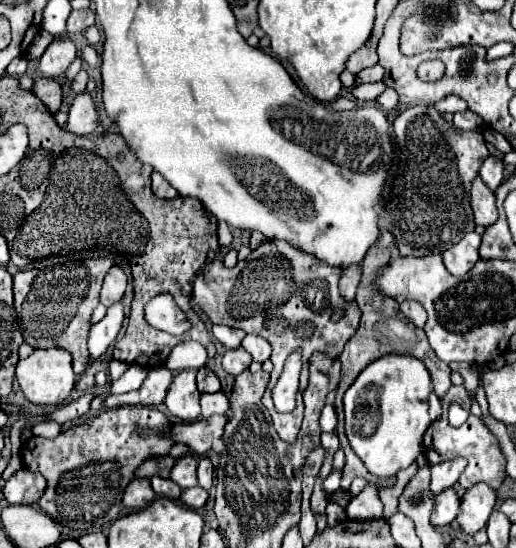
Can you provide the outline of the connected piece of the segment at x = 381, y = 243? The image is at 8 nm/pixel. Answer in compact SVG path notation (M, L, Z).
M381 230L381 236L379 240L367 250L367 256L363 260L363 276L361 276L361 282L359 282L359 288L357 288L357 304L361 308L361 324L357 328L357 332L353 334L353 338L345 344L345 350L343 354L339 356L343 368L341 368L341 378L336 389L336 396L334 407L338 417L338 423L336 426L336 434L340 441L340 448L345 454L345 465L342 470L342 480L340 488L344 491L349 491L350 485L354 478L364 478L367 480L367 469L360 460L360 458L353 452L349 441L345 434L345 418L343 412L343 397L347 388L353 384L353 380L361 374L363 368L367 368L373 360L385 356L385 354L409 354L409 356L415 356L419 358L431 378L433 378L433 390L437 392L439 398L443 398L443 394L447 392L447 388L451 386L451 380L449 380L449 374L451 374L451 368L447 362L439 360L435 356L435 352L431 352L431 346L427 342L427 336L421 328L415 328L399 310L399 302L397 300L391 300L389 296L383 296L377 288L375 288L375 276L379 272L379 268L383 268L383 264L387 264L387 260L391 260L391 250L393 250L393 236L387 232L387 230Z

